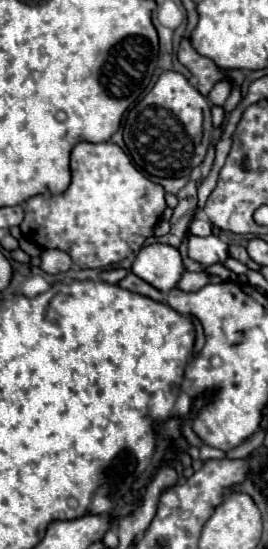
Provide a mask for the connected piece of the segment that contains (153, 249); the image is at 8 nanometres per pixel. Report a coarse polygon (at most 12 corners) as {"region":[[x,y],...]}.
{"region":[[150,244],[132,272],[166,294],[184,266],[176,248]]}

